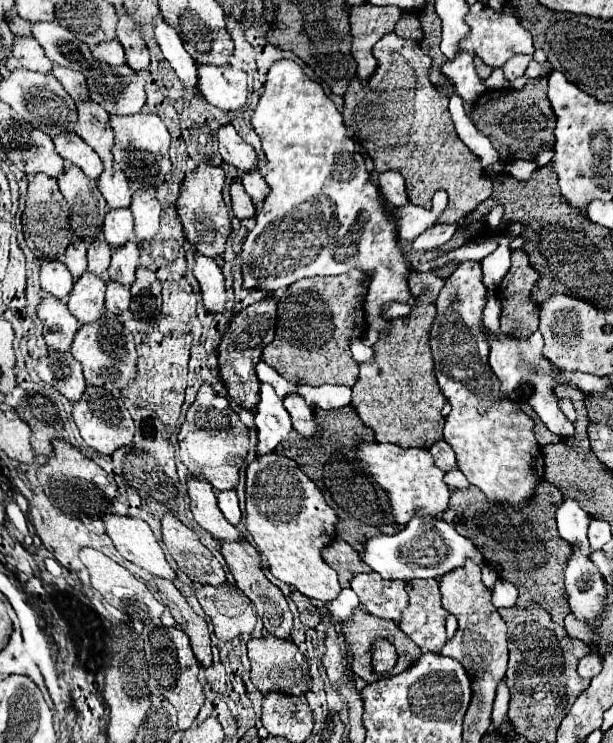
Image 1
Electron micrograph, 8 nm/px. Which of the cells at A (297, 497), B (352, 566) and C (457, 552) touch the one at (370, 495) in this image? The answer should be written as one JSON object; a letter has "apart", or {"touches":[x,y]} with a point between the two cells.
{"A":{"touches":[316,485]},"B":{"touches":[348,543]},"C":{"touches":[379,535]}}

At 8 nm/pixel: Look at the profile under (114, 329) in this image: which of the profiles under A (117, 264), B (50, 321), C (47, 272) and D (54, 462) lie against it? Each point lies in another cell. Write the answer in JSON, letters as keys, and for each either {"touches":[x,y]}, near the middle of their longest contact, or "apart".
{"A":"apart","B":{"touches":[73,339]},"C":"apart","D":"apart"}

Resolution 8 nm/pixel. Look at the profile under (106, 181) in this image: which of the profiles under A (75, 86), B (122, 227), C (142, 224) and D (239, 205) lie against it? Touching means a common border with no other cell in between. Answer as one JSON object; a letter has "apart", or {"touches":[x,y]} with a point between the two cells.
{"A":"apart","B":{"touches":[118,207]},"C":{"touches":[131,199]},"D":"apart"}

